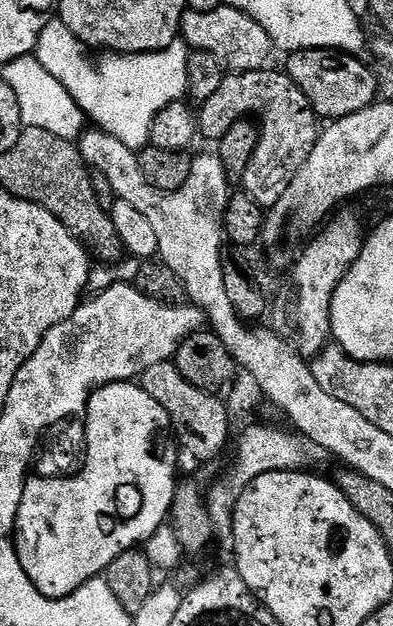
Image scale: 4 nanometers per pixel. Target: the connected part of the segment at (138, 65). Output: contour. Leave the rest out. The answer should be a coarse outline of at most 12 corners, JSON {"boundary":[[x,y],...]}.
{"boundary":[[59,18],[38,62],[98,129],[140,150],[189,91],[190,49],[105,54]]}

